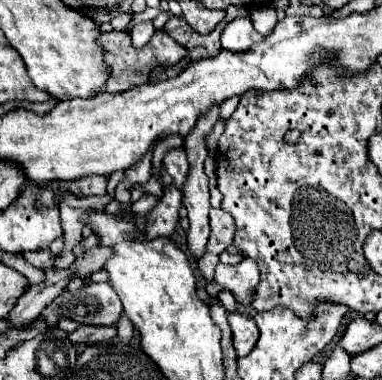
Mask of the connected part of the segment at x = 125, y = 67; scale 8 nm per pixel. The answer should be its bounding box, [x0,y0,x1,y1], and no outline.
[98,31,188,93]

